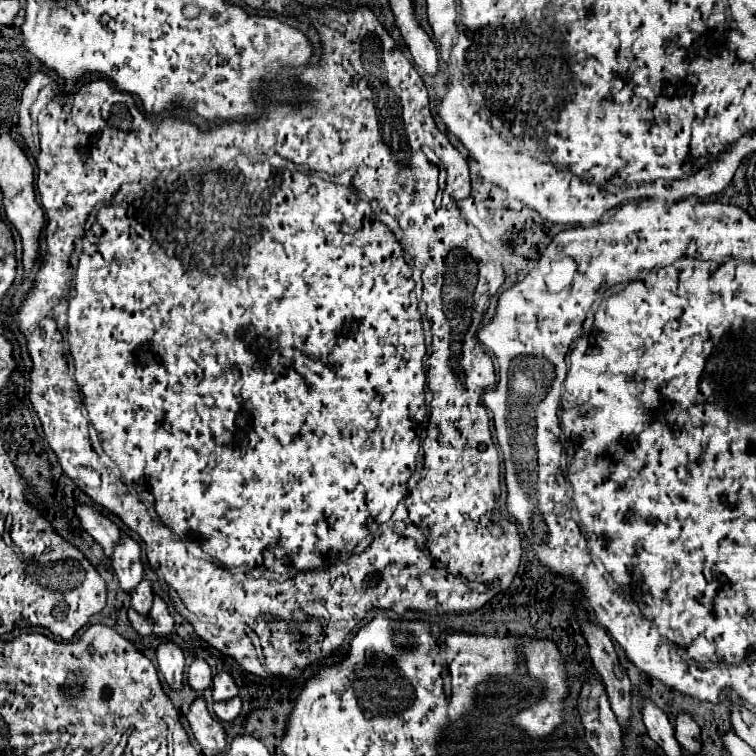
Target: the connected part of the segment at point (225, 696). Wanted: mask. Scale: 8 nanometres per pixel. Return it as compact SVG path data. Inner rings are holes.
M228 671L216 673L212 679L212 697L214 701L228 701L238 695L238 687Z

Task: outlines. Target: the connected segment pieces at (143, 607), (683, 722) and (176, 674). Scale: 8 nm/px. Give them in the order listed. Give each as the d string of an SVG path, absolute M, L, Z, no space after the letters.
M144 577L136 589L130 591L130 601L132 601L132 607L142 613L142 615L148 615L148 609L152 607L152 587L150 587L150 579Z
M690 715L676 717L676 739L682 745L684 751L690 755L698 755L702 751L702 739L700 739L700 727L692 721Z
M164 639L156 647L156 659L158 659L158 669L162 671L164 679L174 687L182 687L182 673L184 673L184 653L182 649L172 641Z

